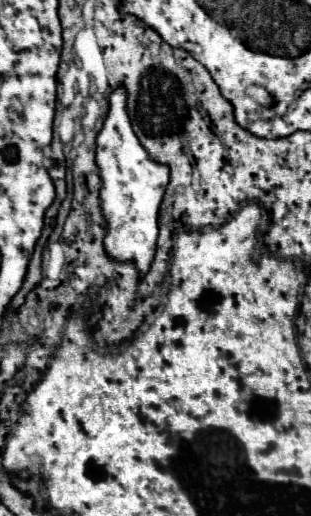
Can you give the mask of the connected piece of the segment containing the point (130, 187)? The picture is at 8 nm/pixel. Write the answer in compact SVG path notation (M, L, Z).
M118 86L108 98L108 114L104 126L96 136L96 166L100 170L100 208L106 218L104 252L116 262L132 262L140 274L146 276L156 252L158 240L158 212L164 190L170 182L168 164L158 164L142 148L134 136L130 116L126 112L126 88Z

